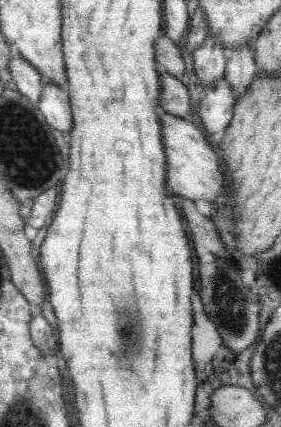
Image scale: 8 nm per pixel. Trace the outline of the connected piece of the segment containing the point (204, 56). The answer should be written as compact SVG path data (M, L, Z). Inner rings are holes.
M207 35L206 39L191 53L191 56L192 69L202 89L208 89L223 77L225 57L223 47L217 39Z

